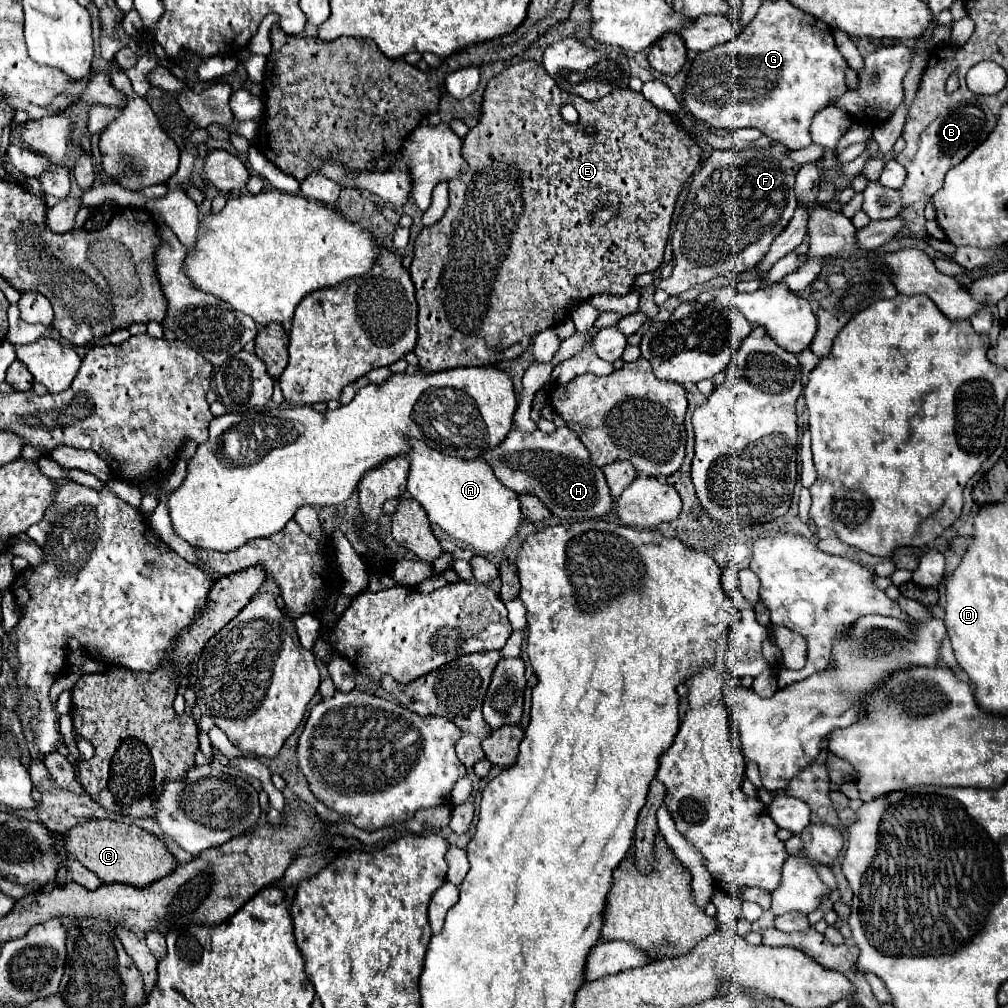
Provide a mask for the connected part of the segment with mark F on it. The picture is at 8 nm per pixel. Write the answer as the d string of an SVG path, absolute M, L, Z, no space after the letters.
M783 143L767 149L733 147L713 151L691 181L683 213L673 233L673 273L657 283L657 289L679 295L695 285L725 273L741 273L755 267L771 241L787 227L797 209L793 193L799 165L787 157Z

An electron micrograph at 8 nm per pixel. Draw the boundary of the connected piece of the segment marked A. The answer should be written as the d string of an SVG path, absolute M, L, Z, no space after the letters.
M411 441L411 451L407 457L411 461L407 493L423 505L431 523L439 525L451 537L481 555L501 553L509 545L511 537L517 535L523 519L519 497L495 479L493 469L483 459L465 461L459 457L449 457L427 447L423 441Z

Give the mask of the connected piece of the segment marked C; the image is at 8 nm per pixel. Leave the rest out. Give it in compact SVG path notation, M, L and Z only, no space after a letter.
M93 819L71 827L63 837L67 853L73 855L83 867L93 871L103 883L127 883L135 887L147 887L157 879L169 875L177 865L165 843L137 825L127 825L109 819Z

